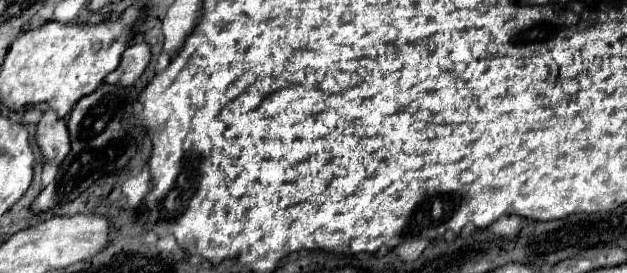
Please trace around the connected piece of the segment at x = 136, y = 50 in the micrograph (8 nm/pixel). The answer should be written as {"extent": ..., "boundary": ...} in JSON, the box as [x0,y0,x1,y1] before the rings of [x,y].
{"extent":[105,42,151,86],"boundary":[[[139,42],[139,44],[129,46],[123,52],[121,64],[105,78],[105,84],[131,86],[135,80],[139,80],[139,76],[147,68],[149,58],[151,58],[151,52],[149,52],[149,46],[145,42]]]}

